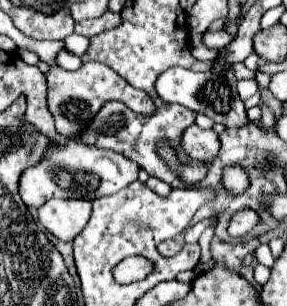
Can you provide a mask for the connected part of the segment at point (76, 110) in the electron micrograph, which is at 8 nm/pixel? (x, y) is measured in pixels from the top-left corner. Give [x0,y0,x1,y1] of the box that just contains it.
[47,63,155,137]

